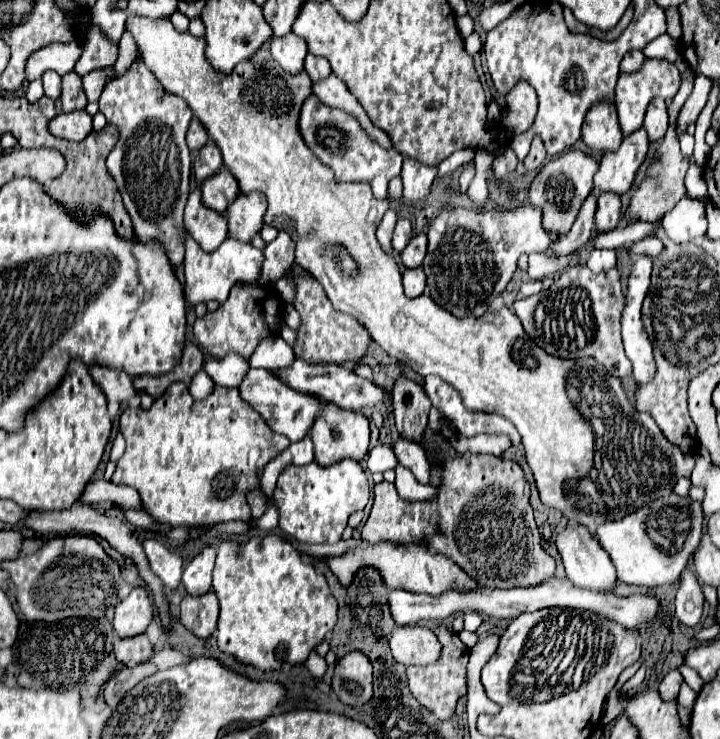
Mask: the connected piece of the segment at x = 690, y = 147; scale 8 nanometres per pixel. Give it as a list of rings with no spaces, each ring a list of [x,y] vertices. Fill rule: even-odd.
[[[683,133],[679,136],[679,144],[682,154],[690,158],[693,155],[694,150],[694,137],[688,133]]]

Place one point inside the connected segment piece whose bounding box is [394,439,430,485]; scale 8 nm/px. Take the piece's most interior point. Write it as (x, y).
(411, 454)

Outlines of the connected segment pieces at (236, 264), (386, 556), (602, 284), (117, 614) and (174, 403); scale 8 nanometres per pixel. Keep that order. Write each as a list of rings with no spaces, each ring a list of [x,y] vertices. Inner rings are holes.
[[[186,235],[186,259],[184,259],[186,301],[192,305],[196,305],[200,301],[208,303],[212,299],[224,303],[224,299],[228,299],[228,291],[234,283],[238,283],[238,281],[250,283],[262,275],[262,263],[264,263],[264,251],[262,249],[256,249],[252,245],[244,245],[232,237],[228,237],[216,251],[206,253],[192,239],[192,235]]]
[[[390,543],[366,545],[366,547],[358,547],[354,551],[342,555],[342,557],[332,557],[332,559],[328,559],[328,563],[342,585],[348,585],[352,581],[352,575],[358,571],[358,567],[374,565],[384,575],[384,583],[388,583],[390,589],[406,589],[412,593],[440,595],[448,589],[476,589],[478,587],[476,581],[470,579],[468,575],[464,575],[464,571],[460,571],[460,567],[456,567],[456,563],[452,563],[448,557],[434,555],[426,547],[416,547],[414,543],[400,545],[400,547],[394,547]]]
[[[570,265],[564,269],[550,289],[514,301],[514,311],[532,339],[550,355],[564,359],[594,357],[610,375],[632,375],[632,363],[624,353],[620,335],[620,317],[624,311],[624,293],[618,269],[608,273],[592,273],[588,267]]]
[[[142,587],[132,589],[132,593],[116,605],[112,625],[118,637],[134,637],[146,631],[154,617],[154,607],[148,591]]]
[[[172,383],[150,409],[128,407],[120,415],[120,433],[126,439],[126,451],[116,465],[112,481],[118,485],[132,485],[144,499],[144,509],[158,523],[170,523],[172,527],[214,525],[232,519],[250,521],[250,505],[246,493],[260,489],[258,471],[276,457],[290,443],[284,435],[274,433],[254,407],[242,399],[240,389],[214,387],[214,393],[202,401],[192,399],[184,383]],[[218,479],[216,491],[212,483]]]

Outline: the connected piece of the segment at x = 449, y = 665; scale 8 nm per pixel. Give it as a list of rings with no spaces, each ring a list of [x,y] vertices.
[[[444,627],[436,629],[436,635],[442,643],[442,657],[428,667],[408,667],[408,683],[412,695],[428,707],[438,719],[448,719],[454,713],[456,701],[466,693],[466,663],[468,663],[468,653],[470,649],[460,641],[460,637]]]

